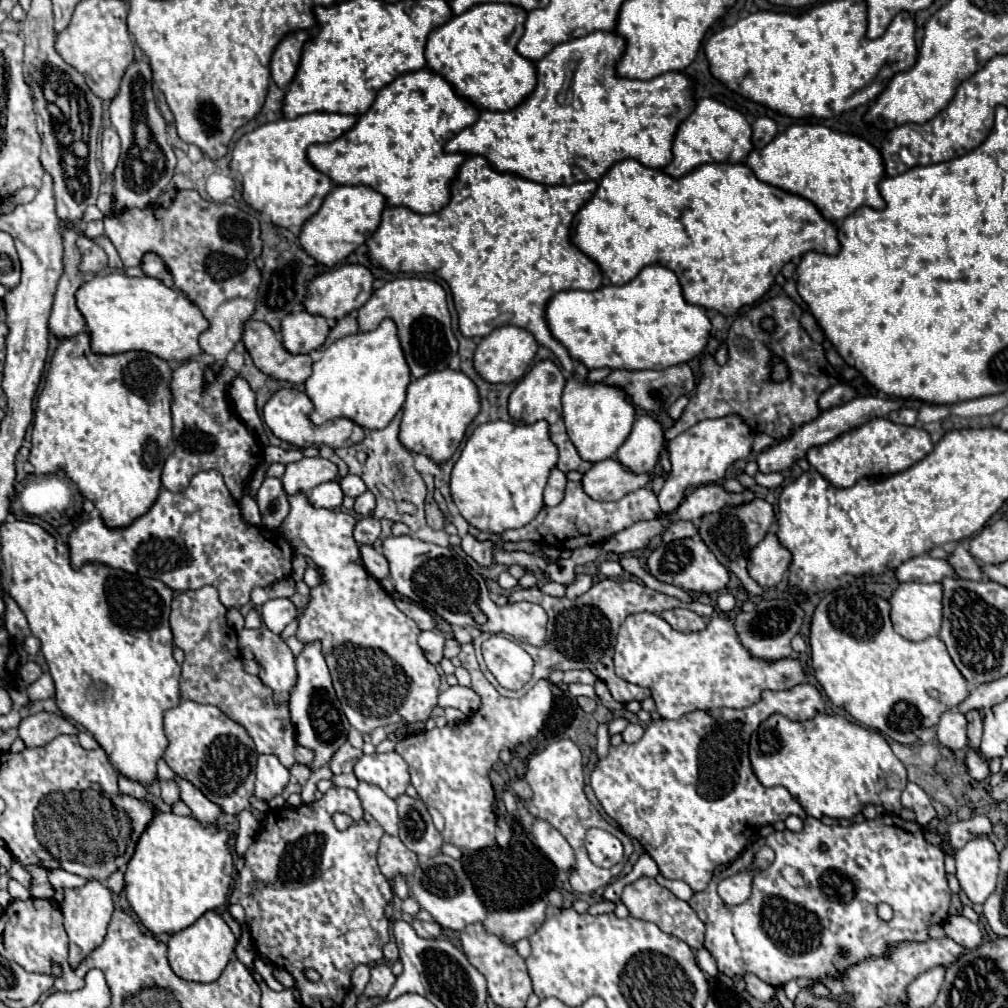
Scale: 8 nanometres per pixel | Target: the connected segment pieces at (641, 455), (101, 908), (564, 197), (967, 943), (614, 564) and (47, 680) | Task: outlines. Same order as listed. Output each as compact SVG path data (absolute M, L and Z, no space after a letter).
M639 415L633 431L617 451L617 461L631 473L653 473L665 445L663 429L651 415Z
M97 879L87 881L79 889L63 889L61 911L65 915L65 929L67 929L67 935L69 935L69 961L71 961L73 967L81 959L85 959L93 949L97 949L97 945L101 945L101 941L105 939L107 925L111 921L113 909L115 909L113 893Z
M481 155L465 157L451 183L449 203L431 215L419 215L405 207L385 207L377 231L365 241L369 259L375 267L389 273L430 274L435 272L447 281L455 295L455 309L459 315L459 331L469 339L487 337L493 329L515 325L529 331L537 343L551 349L561 361L563 369L573 375L575 363L565 347L555 341L545 325L545 305L549 297L567 289L599 289L603 275L599 267L583 255L569 239L571 219L593 197L597 181L583 181L573 185L541 185L511 173L497 173Z
M947 915L947 919L943 921L943 931L949 939L965 949L977 949L983 939L981 927L963 915Z
M605 561L605 563L599 565L599 571L601 571L603 575L607 575L607 577L619 577L619 575L625 573L623 567L619 565L619 561Z
M43 673L31 687L27 687L27 695L31 701L35 699L51 699L55 697L55 683L49 673Z

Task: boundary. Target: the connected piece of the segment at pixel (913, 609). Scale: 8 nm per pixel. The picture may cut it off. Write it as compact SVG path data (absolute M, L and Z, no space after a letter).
M901 583L891 599L891 621L899 635L909 641L923 641L927 637L937 637L943 619L943 587L941 583Z

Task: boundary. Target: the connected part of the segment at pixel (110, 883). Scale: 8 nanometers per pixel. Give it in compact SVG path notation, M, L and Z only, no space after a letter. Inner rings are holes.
M115 871L115 873L111 873L111 875L105 879L105 885L117 895L117 893L123 889L123 885L125 885L125 881L123 881L123 871Z

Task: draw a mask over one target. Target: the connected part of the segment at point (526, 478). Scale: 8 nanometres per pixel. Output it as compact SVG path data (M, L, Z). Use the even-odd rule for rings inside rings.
M489 421L479 425L467 439L453 471L451 497L463 519L487 533L503 533L527 525L543 507L543 489L549 471L557 463L557 447L549 441L545 421L519 425Z

